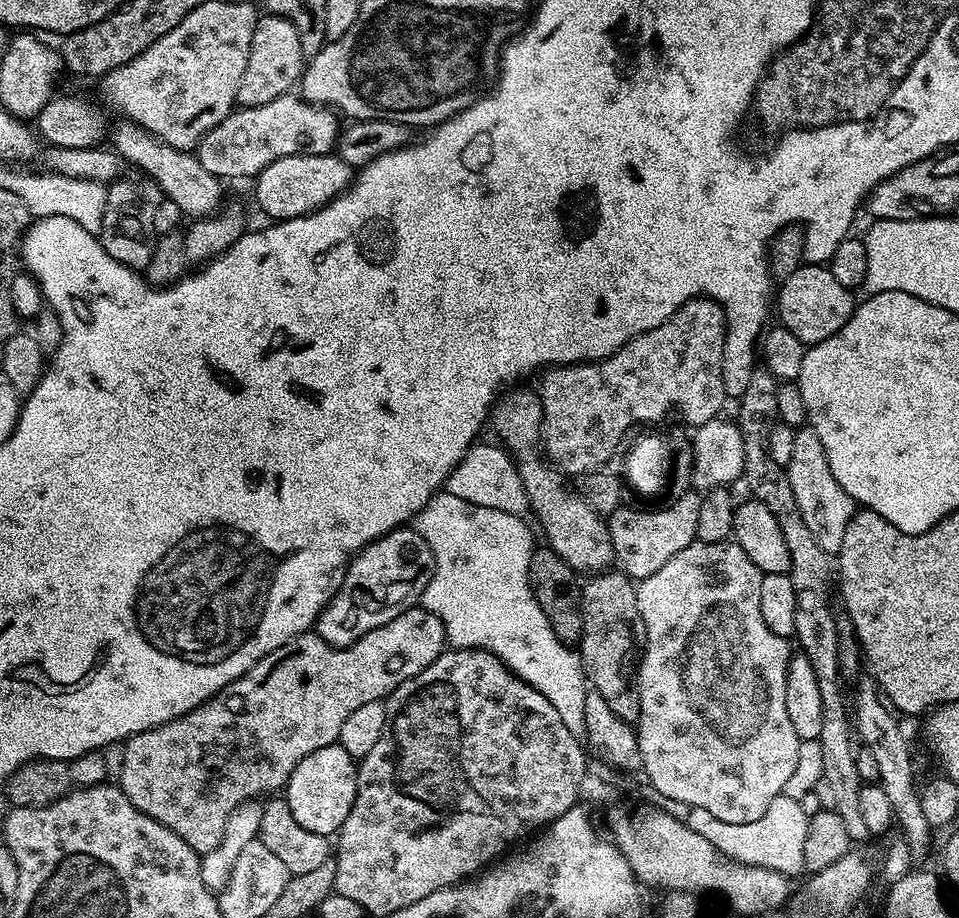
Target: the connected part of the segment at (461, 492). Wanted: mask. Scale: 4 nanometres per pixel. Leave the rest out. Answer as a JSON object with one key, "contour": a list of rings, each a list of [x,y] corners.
{"contour":[[[480,442],[469,448],[467,454],[448,475],[445,491],[476,506],[489,507],[492,510],[501,510],[519,516],[523,515],[528,508],[528,499],[525,496],[525,487],[522,486],[516,464],[503,447],[490,444],[493,443]]]}

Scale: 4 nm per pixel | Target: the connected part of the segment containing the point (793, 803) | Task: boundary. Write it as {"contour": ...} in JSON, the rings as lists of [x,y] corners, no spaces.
{"contour":[[[781,794],[766,806],[766,814],[762,814],[762,818],[745,824],[721,824],[710,810],[701,808],[688,808],[686,814],[686,823],[694,834],[702,834],[710,846],[740,864],[762,866],[785,874],[799,873],[804,867],[802,845],[806,843],[808,817],[802,812],[800,801],[794,798]]]}

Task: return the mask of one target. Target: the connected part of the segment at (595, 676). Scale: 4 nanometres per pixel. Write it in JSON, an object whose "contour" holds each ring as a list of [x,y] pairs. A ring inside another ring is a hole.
{"contour":[[[619,570],[598,572],[589,580],[592,581],[588,585],[585,583],[580,593],[584,629],[578,645],[578,655],[580,666],[584,670],[584,679],[590,685],[591,691],[602,694],[602,698],[606,698],[610,710],[614,710],[618,718],[622,718],[627,724],[635,725],[640,718],[638,669],[644,651],[644,623],[642,614],[638,610],[636,584]]]}

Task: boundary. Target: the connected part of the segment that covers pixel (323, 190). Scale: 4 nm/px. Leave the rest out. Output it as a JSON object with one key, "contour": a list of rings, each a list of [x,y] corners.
{"contour":[[[298,154],[278,158],[254,177],[256,204],[269,217],[269,221],[293,220],[329,204],[354,179],[354,170],[339,154]]]}

